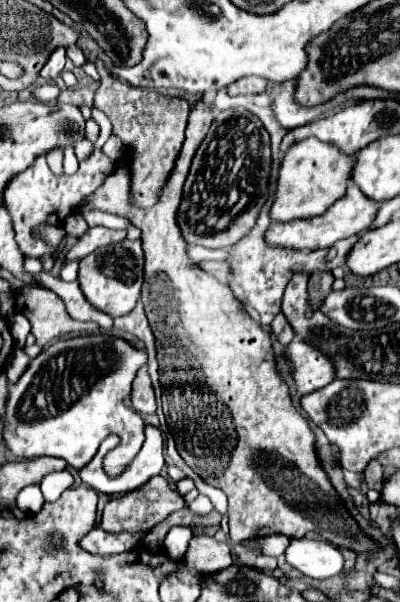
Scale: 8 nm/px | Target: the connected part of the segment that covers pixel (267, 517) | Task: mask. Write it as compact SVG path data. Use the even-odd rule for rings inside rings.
M199 102L193 112L189 114L189 124L187 124L187 132L185 132L185 144L181 146L181 156L177 156L177 164L173 166L173 172L169 174L169 180L165 182L167 186L163 188L157 204L149 210L141 210L137 206L131 204L129 200L129 168L117 168L103 184L101 188L97 188L91 196L87 196L85 200L85 206L83 210L91 210L91 208L99 208L103 212L109 212L109 214L117 214L117 216L123 216L127 220L131 220L133 226L137 226L141 230L141 242L143 242L143 252L145 252L145 284L143 284L143 294L141 294L141 302L145 304L145 312L147 312L147 318L149 318L149 324L153 328L153 334L155 334L155 340L157 340L157 360L159 360L159 374L161 374L161 386L163 386L163 412L165 412L165 418L167 418L167 426L169 426L169 432L173 434L175 438L175 444L177 444L177 450L181 454L181 458L189 464L189 468L193 468L207 484L211 486L217 486L221 488L227 498L229 498L229 528L231 528L231 540L235 544L241 544L245 540L251 540L251 538L263 538L263 536L271 536L271 534L285 534L289 538L299 538L301 536L301 530L321 530L321 538L323 540L329 540L331 544L339 546L339 548L349 548L349 550L355 550L355 552L373 552L375 550L375 542L369 540L361 528L357 526L357 522L351 518L351 514L345 510L343 504L339 504L341 500L337 498L337 492L335 488L331 486L331 482L327 480L327 474L321 470L321 464L319 464L319 458L315 454L315 436L313 432L309 430L309 424L307 420L297 412L297 408L293 406L291 402L291 396L289 396L289 386L287 382L281 378L279 374L279 368L277 368L277 362L275 362L275 352L273 352L273 346L271 346L271 336L269 332L261 330L261 326L251 320L247 316L247 312L243 310L243 304L241 300L235 298L235 294L231 292L231 288L227 284L221 284L219 280L215 280L213 276L209 276L207 272L203 272L189 256L187 256L187 242L181 234L181 228L177 226L177 208L181 204L181 192L183 192L183 182L185 182L185 176L189 172L189 166L191 166L191 160L201 144L201 140L205 138L207 130L211 126L211 114L209 114L209 104L205 102Z

